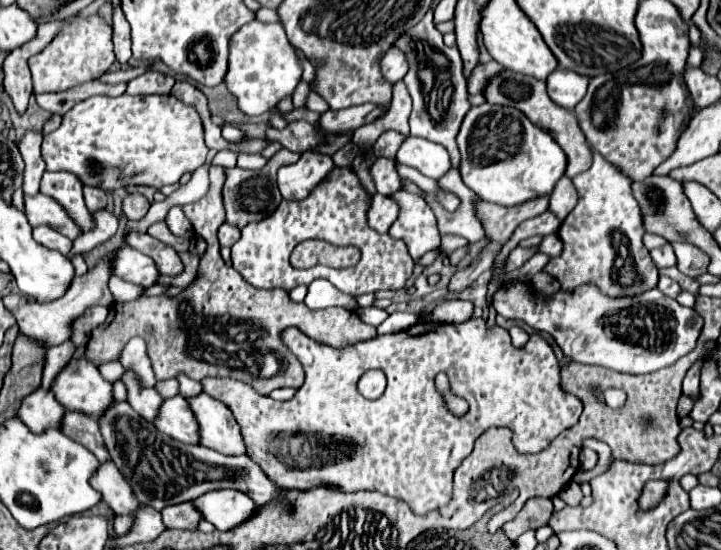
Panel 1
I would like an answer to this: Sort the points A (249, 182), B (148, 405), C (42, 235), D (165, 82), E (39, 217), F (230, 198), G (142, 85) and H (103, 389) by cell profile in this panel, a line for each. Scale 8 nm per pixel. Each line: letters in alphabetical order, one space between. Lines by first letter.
A F
B
C
D G
E
H

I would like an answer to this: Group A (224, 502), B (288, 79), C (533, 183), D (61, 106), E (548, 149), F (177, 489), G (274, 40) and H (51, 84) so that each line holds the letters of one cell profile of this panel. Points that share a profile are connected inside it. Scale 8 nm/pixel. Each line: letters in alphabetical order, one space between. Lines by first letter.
A
B G
C E
D
F
H

